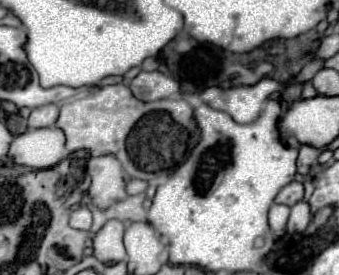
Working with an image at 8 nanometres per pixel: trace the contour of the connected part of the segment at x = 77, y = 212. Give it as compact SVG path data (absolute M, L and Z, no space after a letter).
M80 205L78 209L74 209L70 213L70 227L80 229L80 231L88 231L90 229L90 223L92 223L92 213L90 213L88 207Z

